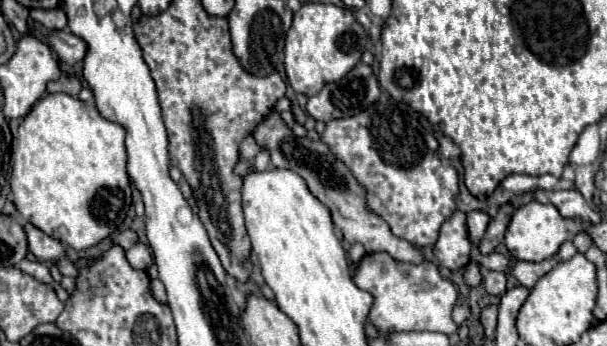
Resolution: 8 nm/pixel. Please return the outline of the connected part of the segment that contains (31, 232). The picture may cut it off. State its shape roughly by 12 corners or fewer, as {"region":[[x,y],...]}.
{"region":[[25,224],[29,252],[53,262],[63,276],[77,276],[59,240]]}

